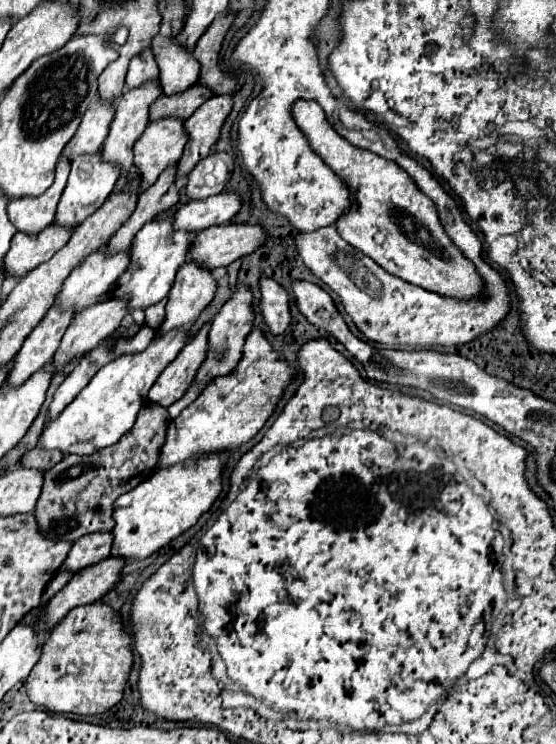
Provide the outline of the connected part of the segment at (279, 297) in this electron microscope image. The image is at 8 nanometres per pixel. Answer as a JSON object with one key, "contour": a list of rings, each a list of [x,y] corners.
{"contour":[[[259,278],[261,316],[271,334],[283,334],[291,322],[289,294],[271,278]]]}

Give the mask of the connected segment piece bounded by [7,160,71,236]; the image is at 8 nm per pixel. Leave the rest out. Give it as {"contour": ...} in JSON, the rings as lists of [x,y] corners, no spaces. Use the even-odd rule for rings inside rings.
{"contour":[[[59,160],[55,170],[55,182],[39,198],[21,198],[21,200],[11,200],[7,204],[7,216],[15,226],[19,226],[19,232],[33,236],[53,222],[55,206],[67,184],[69,166],[71,166],[69,162]]]}

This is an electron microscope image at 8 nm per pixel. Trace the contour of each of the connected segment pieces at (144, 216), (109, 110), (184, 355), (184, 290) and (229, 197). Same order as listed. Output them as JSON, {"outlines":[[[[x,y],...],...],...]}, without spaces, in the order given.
{"outlines":[[[[165,170],[155,186],[147,190],[147,194],[141,194],[135,206],[135,212],[129,216],[129,220],[115,232],[115,236],[107,244],[107,254],[113,256],[115,252],[125,252],[131,246],[131,238],[147,224],[151,222],[159,212],[175,206],[179,200],[179,190],[175,186],[175,178],[171,178],[171,170]]],[[[93,102],[85,112],[77,134],[63,148],[61,158],[67,158],[71,162],[75,156],[81,154],[97,154],[99,146],[103,146],[107,138],[113,112],[115,112],[113,106],[107,106],[103,102]]],[[[203,324],[199,332],[187,342],[187,346],[177,354],[177,358],[163,370],[163,374],[149,390],[151,402],[157,402],[167,408],[185,394],[197,368],[205,358],[207,334],[209,334],[209,324]]],[[[185,262],[179,268],[175,284],[169,292],[165,322],[159,326],[159,334],[195,324],[199,314],[213,300],[215,286],[215,278],[209,270],[203,270],[193,262]]],[[[221,192],[205,200],[193,200],[175,212],[173,228],[197,234],[211,226],[229,222],[239,212],[239,208],[241,198],[233,192]]]]}

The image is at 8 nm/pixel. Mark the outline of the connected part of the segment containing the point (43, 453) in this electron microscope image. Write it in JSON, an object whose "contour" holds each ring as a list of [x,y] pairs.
{"contour":[[[33,448],[31,452],[27,452],[27,454],[21,458],[19,466],[23,466],[23,468],[35,468],[35,470],[45,472],[45,470],[53,468],[61,458],[63,458],[63,454],[59,454],[59,450],[47,452],[47,450]]]}

